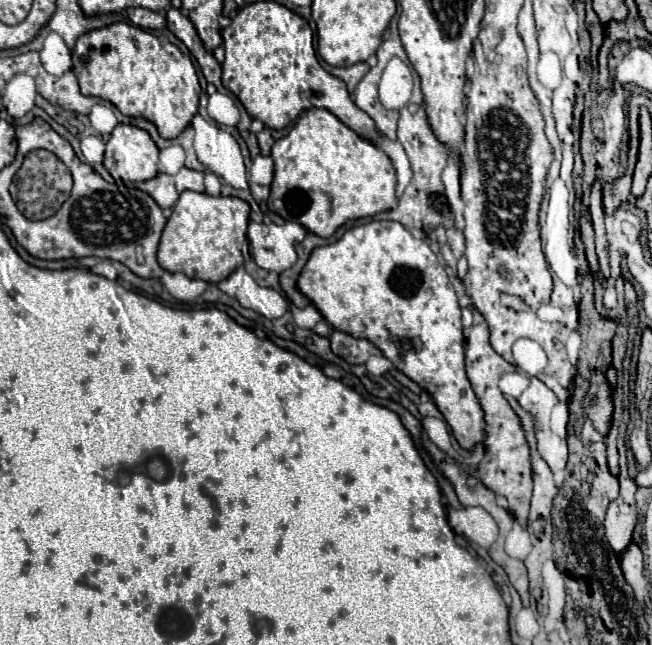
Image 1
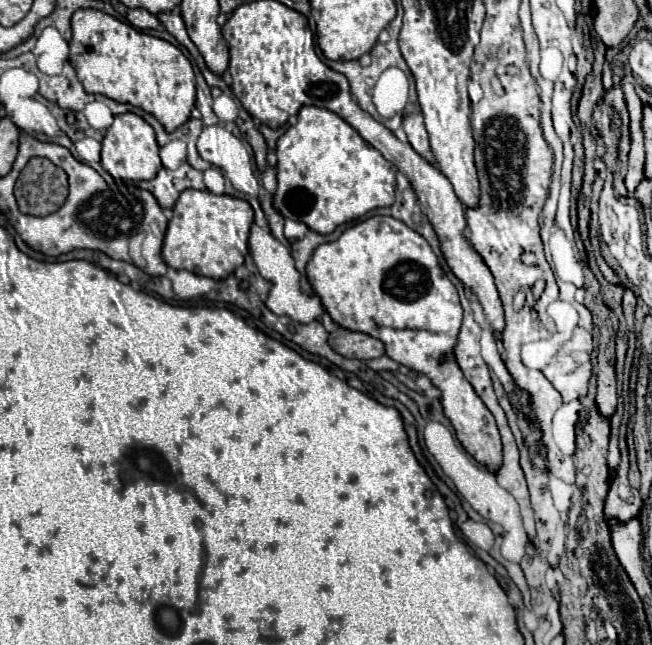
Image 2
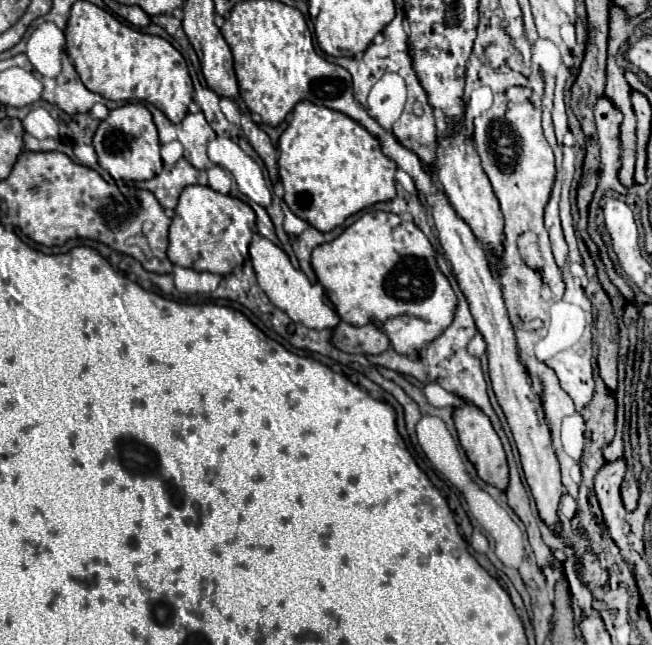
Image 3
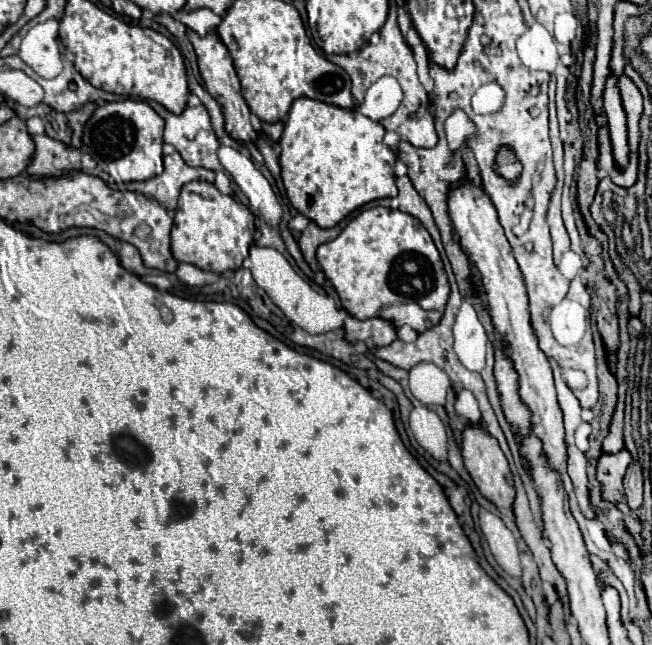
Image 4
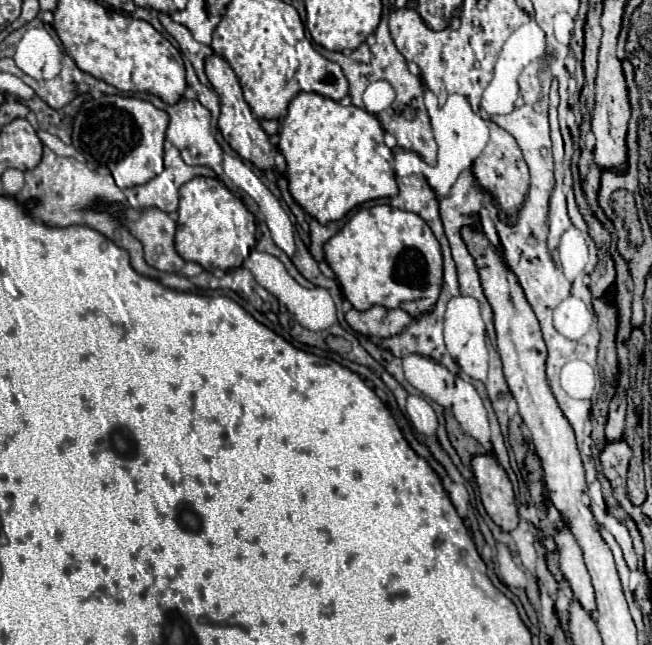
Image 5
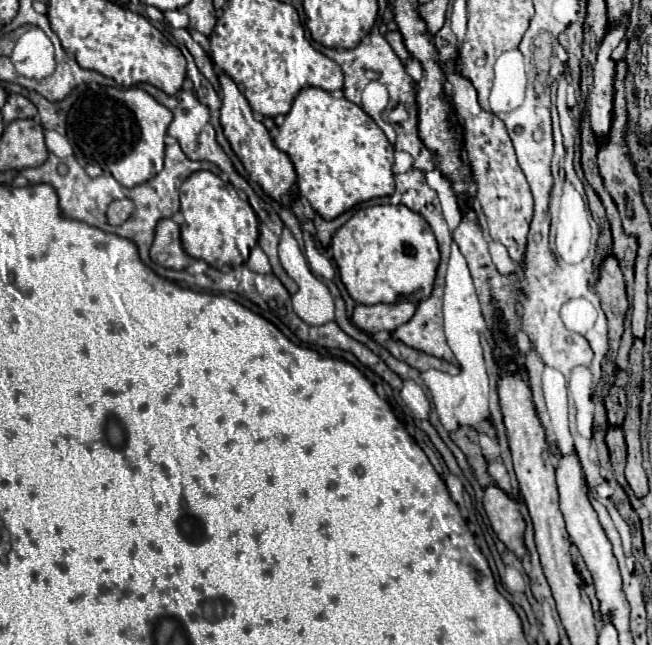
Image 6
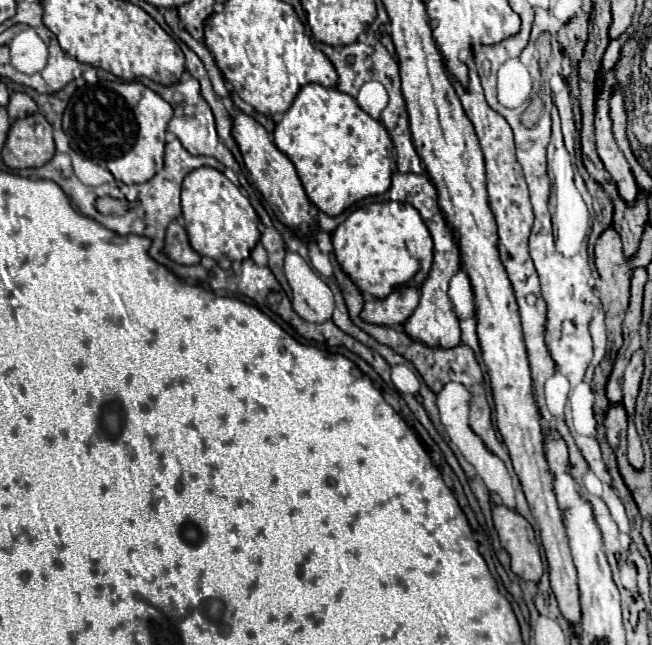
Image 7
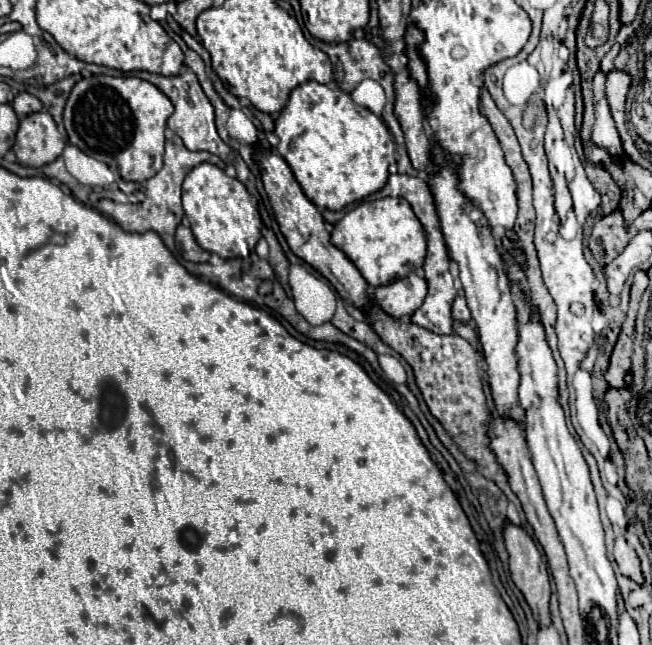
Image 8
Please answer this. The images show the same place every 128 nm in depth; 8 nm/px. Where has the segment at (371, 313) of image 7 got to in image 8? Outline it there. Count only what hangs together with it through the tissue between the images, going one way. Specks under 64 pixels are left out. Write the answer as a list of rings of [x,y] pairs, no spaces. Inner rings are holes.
[[[410,274],[408,278],[394,280],[386,286],[378,286],[374,290],[374,302],[392,318],[402,318],[412,314],[424,302],[428,292],[426,280],[418,274]]]

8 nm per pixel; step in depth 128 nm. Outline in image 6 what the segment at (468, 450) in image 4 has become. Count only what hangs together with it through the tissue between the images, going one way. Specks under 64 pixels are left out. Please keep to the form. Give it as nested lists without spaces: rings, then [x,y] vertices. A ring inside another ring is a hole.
[[[496,484],[484,488],[484,510],[490,518],[490,526],[496,536],[518,556],[526,554],[524,548],[524,530],[526,522],[516,508],[516,502],[510,494],[506,494]]]

